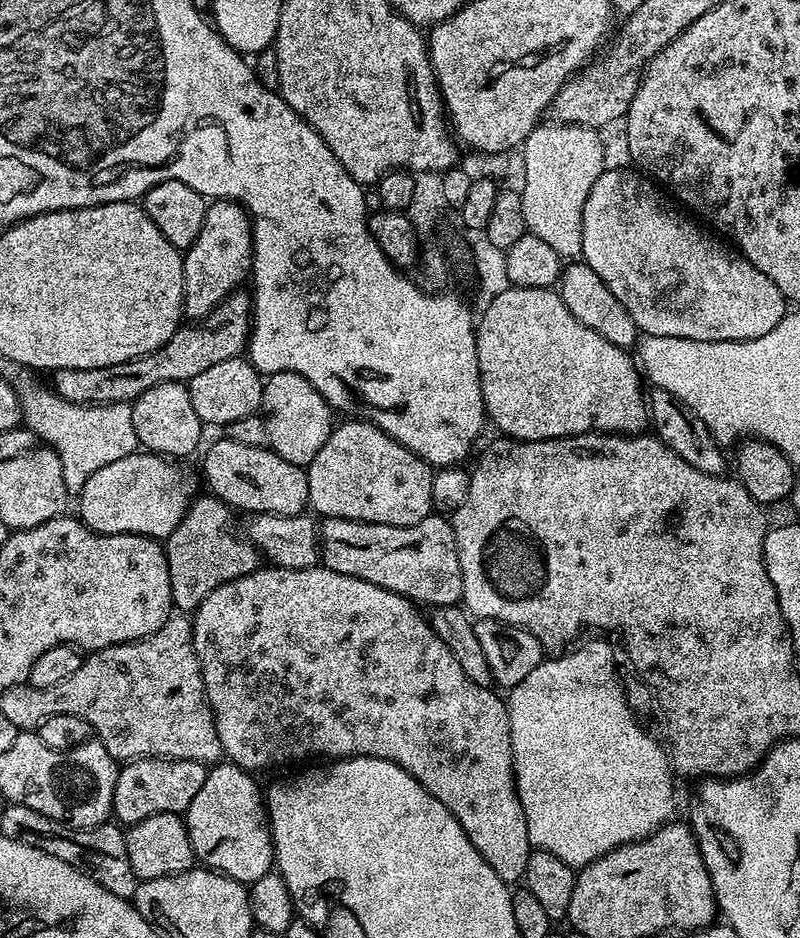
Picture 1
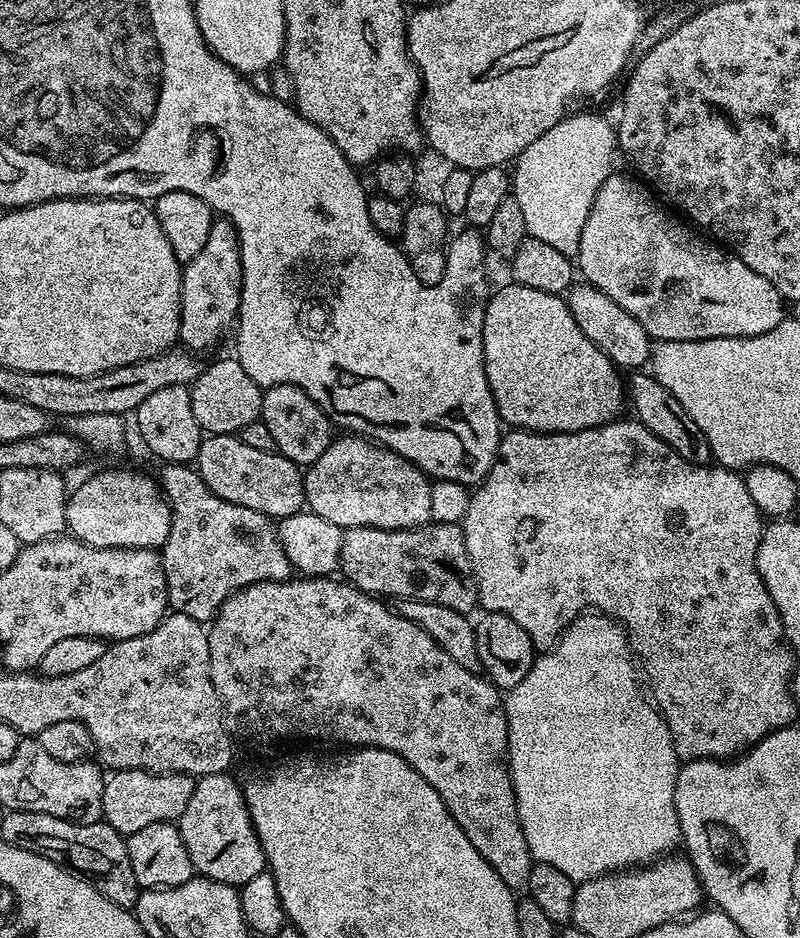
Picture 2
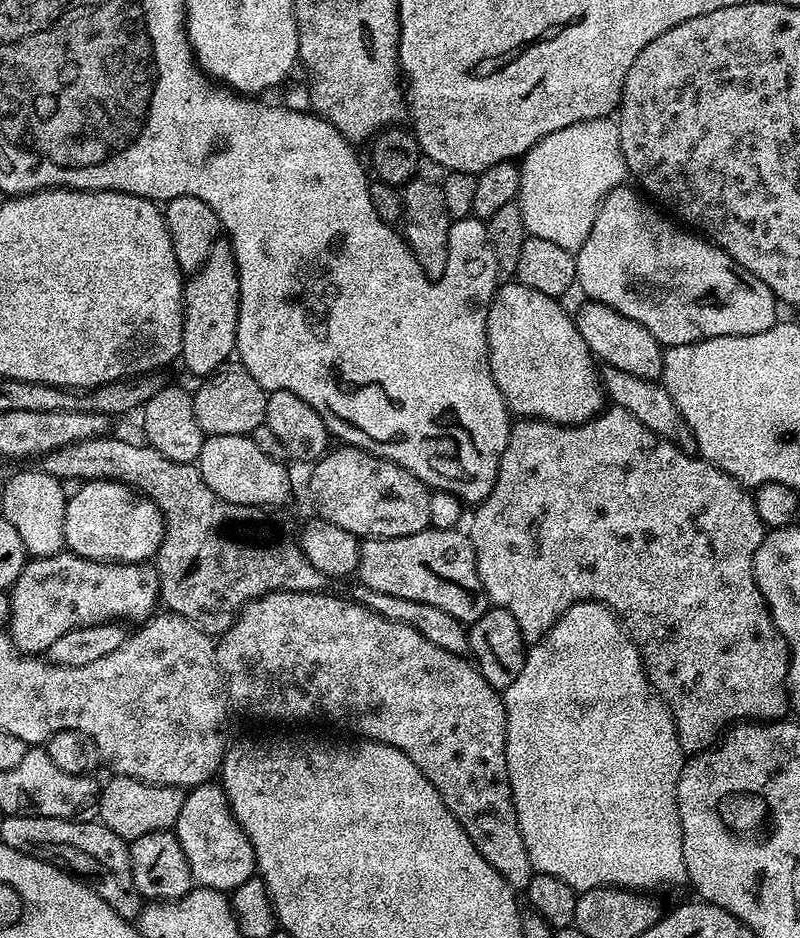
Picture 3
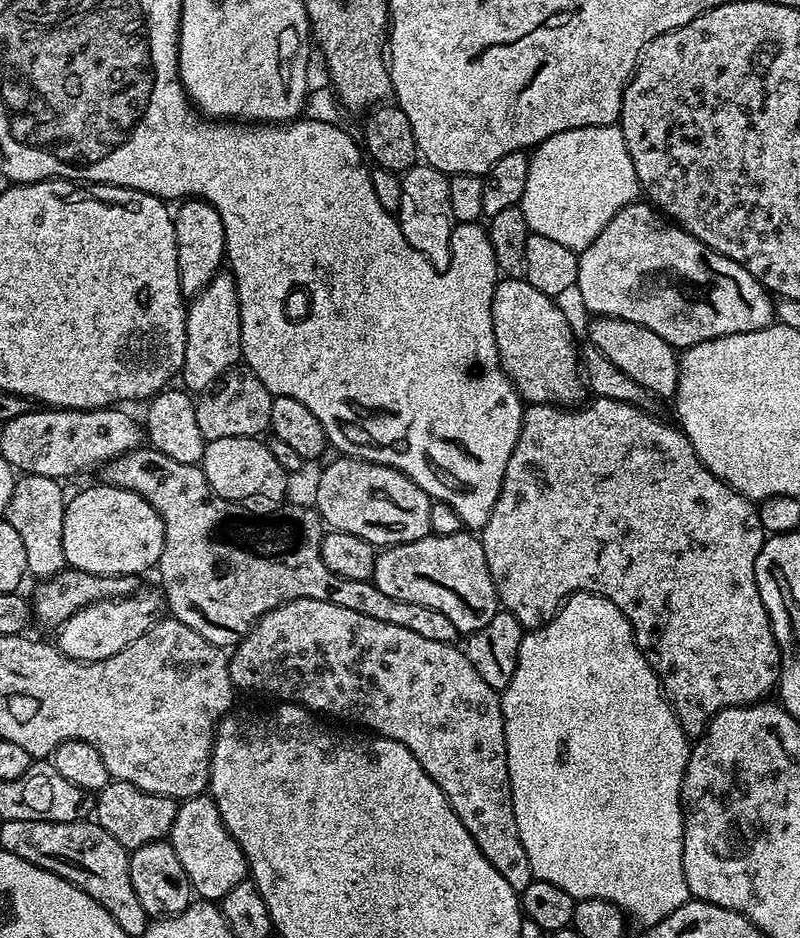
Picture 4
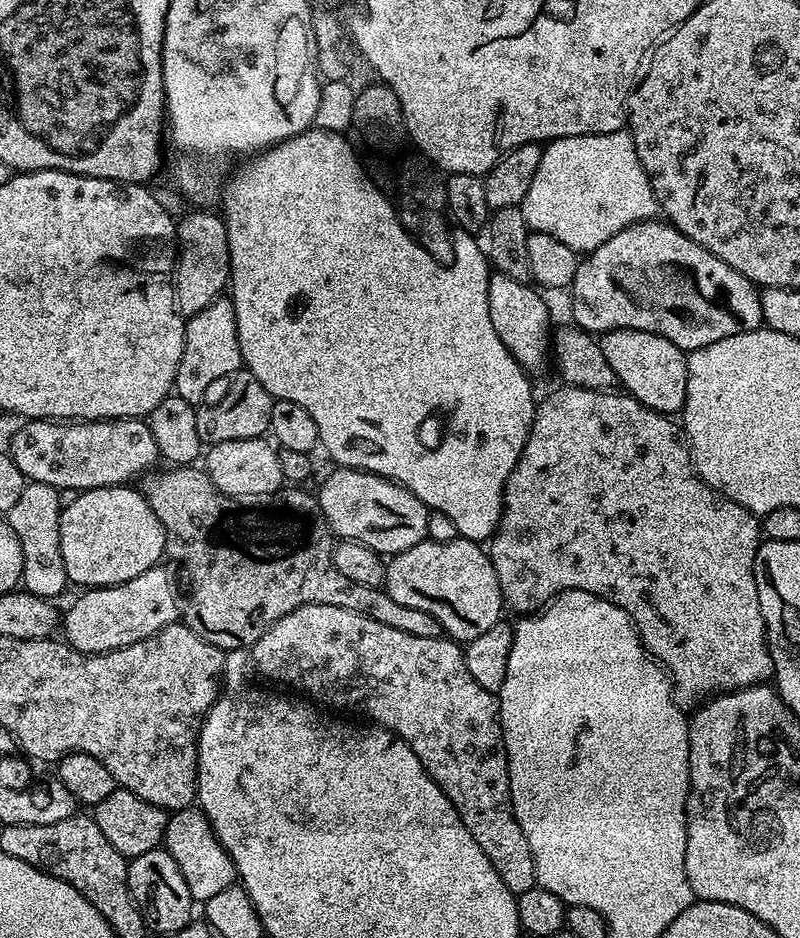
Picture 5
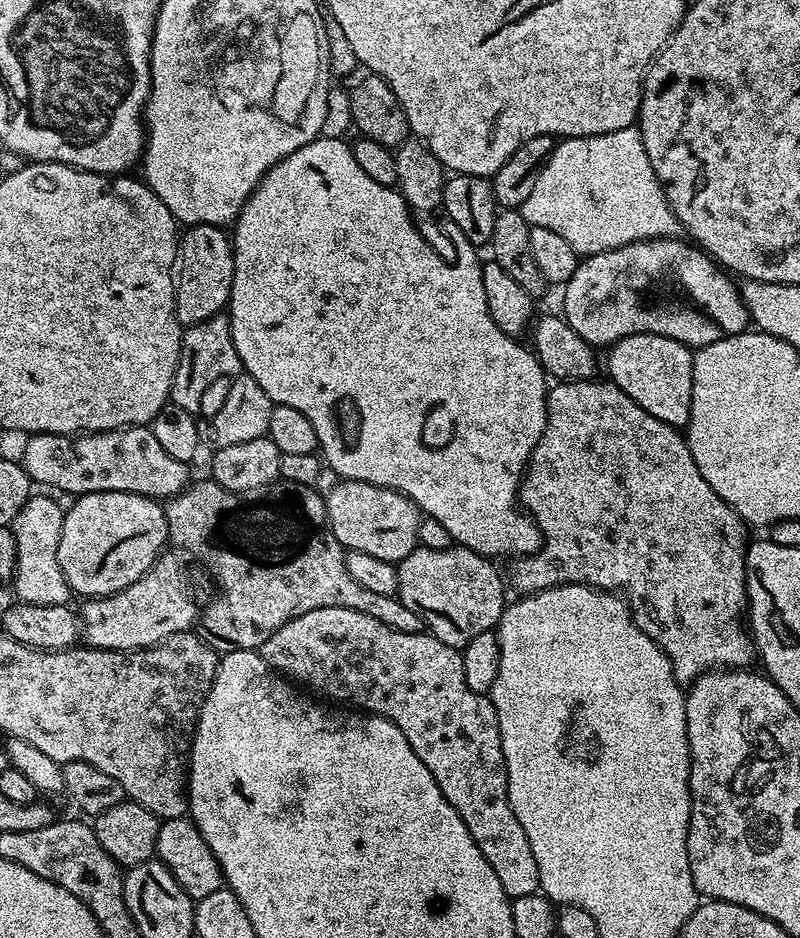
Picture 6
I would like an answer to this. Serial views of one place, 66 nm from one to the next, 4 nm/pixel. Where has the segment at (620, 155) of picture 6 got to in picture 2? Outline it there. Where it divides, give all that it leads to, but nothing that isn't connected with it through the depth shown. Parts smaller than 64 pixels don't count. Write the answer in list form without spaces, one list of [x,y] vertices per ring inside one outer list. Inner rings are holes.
[[[590,112],[569,114],[560,120],[542,138],[530,142],[526,150],[514,161],[514,171],[511,173],[511,195],[518,202],[522,210],[522,218],[526,221],[528,236],[538,242],[546,242],[554,246],[562,254],[570,258],[579,257],[582,242],[582,226],[586,226],[586,218],[590,218],[590,210],[594,206],[594,198],[606,182],[606,178],[613,175],[612,163],[618,160],[618,132],[604,116],[594,116]]]

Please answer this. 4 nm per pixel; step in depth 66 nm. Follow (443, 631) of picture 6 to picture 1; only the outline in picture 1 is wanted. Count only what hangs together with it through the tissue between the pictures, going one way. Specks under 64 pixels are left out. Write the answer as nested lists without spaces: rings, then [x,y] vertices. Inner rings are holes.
[[[433,514],[422,518],[422,522],[418,522],[414,526],[386,526],[385,524],[371,524],[370,522],[362,522],[361,520],[347,520],[346,518],[327,518],[319,525],[318,543],[320,545],[319,559],[322,561],[323,567],[330,570],[338,570],[338,574],[350,574],[354,578],[362,578],[366,582],[374,582],[374,586],[382,586],[386,590],[390,590],[394,594],[402,594],[407,596],[409,600],[417,605],[439,606],[441,604],[459,605],[462,600],[462,568],[458,566],[458,546],[454,538],[454,530],[452,529],[451,519],[444,514]]]

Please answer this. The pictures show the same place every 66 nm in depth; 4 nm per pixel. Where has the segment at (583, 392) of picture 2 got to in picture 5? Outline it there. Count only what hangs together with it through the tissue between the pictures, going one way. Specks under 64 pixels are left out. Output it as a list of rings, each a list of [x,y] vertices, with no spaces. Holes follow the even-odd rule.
[[[492,274],[488,277],[490,322],[494,322],[494,330],[498,330],[498,338],[502,338],[510,354],[526,370],[540,368],[550,360],[548,304],[539,294],[541,295],[535,287],[520,284],[508,276]]]

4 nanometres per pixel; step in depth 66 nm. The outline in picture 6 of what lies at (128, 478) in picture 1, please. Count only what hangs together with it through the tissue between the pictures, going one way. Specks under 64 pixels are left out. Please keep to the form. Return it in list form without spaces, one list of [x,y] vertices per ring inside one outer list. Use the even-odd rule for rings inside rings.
[[[91,492],[75,497],[64,514],[62,538],[58,542],[58,566],[66,578],[69,589],[80,598],[109,596],[118,590],[126,590],[142,574],[152,569],[152,563],[165,551],[169,543],[168,523],[164,509],[151,496],[139,496],[129,492]]]

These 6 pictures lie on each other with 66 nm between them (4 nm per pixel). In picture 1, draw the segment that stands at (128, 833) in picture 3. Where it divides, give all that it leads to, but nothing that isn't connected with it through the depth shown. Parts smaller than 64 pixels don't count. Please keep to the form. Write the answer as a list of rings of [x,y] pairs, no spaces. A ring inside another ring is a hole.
[[[189,760],[127,761],[116,774],[112,816],[121,825],[131,826],[142,822],[142,818],[150,818],[150,814],[187,813],[190,802],[194,802],[194,794],[198,794],[202,782],[206,782],[207,773],[205,765]]]

